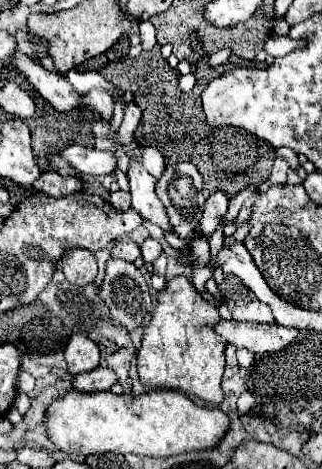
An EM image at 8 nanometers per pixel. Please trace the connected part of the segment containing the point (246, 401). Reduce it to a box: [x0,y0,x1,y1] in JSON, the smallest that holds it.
[237,391,256,413]

